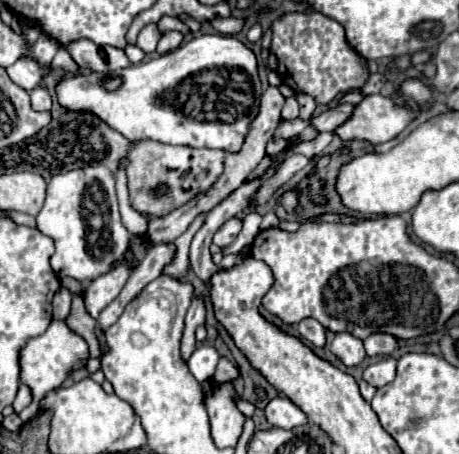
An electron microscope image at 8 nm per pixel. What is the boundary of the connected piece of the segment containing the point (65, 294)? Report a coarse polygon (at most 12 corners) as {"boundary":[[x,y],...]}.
{"boundary":[[61,288],[53,298],[53,318],[65,320],[71,292]]}

